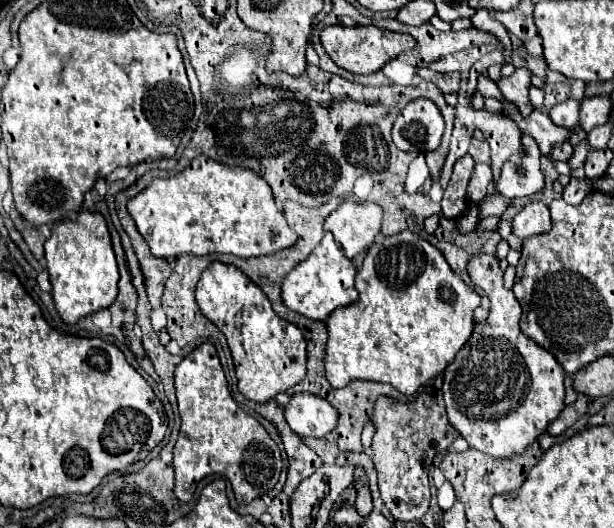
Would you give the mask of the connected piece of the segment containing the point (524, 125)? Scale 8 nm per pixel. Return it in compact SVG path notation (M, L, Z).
M506 104L504 114L510 116L522 132L530 134L538 142L542 152L548 152L556 142L568 142L572 136L572 130L558 128L556 124L552 124L552 120L548 120L548 114L540 110L532 110L532 116L524 118L514 106Z

